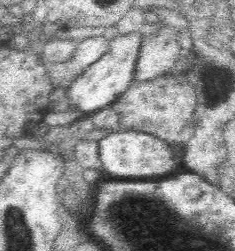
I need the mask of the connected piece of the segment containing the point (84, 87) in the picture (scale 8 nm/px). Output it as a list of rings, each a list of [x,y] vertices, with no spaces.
[[[112,33],[112,35],[114,35],[114,41],[110,43],[109,51],[66,87],[71,109],[90,114],[107,108],[110,103],[117,101],[118,97],[121,97],[135,81],[142,35],[140,33],[128,33],[128,35]]]

